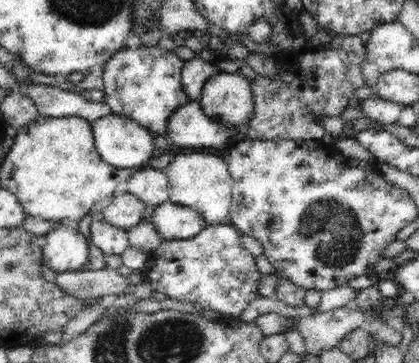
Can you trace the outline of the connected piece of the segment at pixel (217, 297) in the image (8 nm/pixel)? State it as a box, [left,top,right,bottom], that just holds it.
[142,223,262,318]

